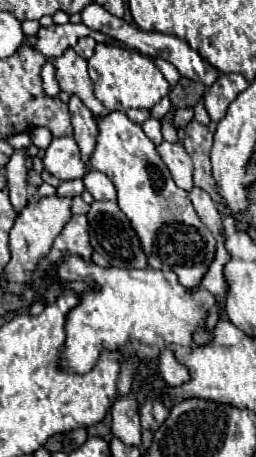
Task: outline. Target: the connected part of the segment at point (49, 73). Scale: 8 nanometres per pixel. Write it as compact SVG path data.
M46 62L40 74L42 74L42 88L44 88L46 96L50 96L50 98L58 98L58 94L60 94L60 88L58 88L58 82L56 82L54 64L52 64L52 62Z

